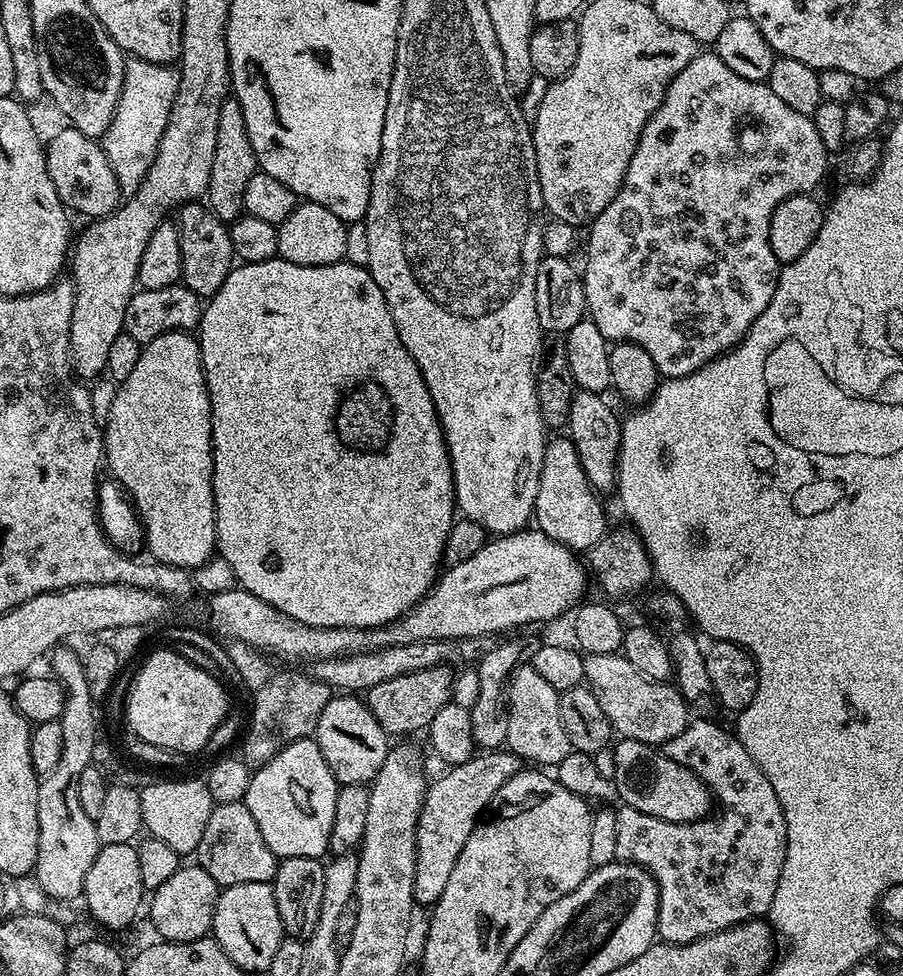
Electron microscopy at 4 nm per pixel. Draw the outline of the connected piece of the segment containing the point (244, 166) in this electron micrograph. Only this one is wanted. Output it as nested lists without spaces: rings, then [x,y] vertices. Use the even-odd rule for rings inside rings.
[[[235,98],[224,100],[218,114],[218,146],[214,146],[214,166],[210,170],[206,193],[206,203],[219,220],[231,222],[244,212],[246,182],[257,171],[256,155],[246,134],[246,118],[242,118],[242,106]]]

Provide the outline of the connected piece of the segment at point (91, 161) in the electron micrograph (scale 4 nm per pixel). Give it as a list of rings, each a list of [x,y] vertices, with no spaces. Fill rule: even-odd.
[[[64,126],[52,141],[47,141],[46,155],[48,173],[65,209],[73,213],[81,212],[82,215],[88,216],[87,218],[99,218],[108,216],[120,207],[122,193],[118,178],[114,178],[114,170],[110,170],[104,145],[99,139],[82,134],[82,130],[77,128]]]

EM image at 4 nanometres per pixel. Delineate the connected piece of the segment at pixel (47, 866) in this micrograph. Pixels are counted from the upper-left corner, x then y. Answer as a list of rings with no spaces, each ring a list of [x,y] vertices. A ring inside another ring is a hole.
[[[68,646],[57,647],[50,656],[51,671],[64,687],[64,709],[59,719],[62,726],[62,758],[58,758],[58,766],[54,766],[54,770],[50,770],[38,786],[38,858],[34,878],[50,898],[73,902],[83,897],[86,874],[90,866],[94,866],[94,858],[102,847],[96,821],[86,814],[86,810],[82,810],[82,802],[78,802],[78,778],[82,778],[82,770],[92,764],[91,755],[98,739],[97,701],[90,694],[81,653],[64,647]]]

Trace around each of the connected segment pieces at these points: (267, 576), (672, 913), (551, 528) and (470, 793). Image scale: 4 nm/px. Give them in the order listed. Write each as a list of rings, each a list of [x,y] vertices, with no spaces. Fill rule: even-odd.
[[[279,258],[253,264],[237,263],[228,273],[226,282],[222,282],[220,289],[203,305],[200,313],[198,329],[200,341],[200,357],[204,367],[204,381],[208,387],[208,397],[212,407],[212,489],[216,503],[216,547],[218,556],[223,563],[230,566],[236,575],[236,583],[245,588],[250,594],[262,598],[274,610],[282,610],[290,618],[302,622],[306,626],[315,628],[381,628],[406,614],[416,603],[431,590],[438,579],[436,567],[441,567],[444,558],[444,547],[448,536],[452,532],[452,525],[458,516],[456,506],[456,491],[454,490],[454,474],[452,463],[448,457],[448,447],[444,441],[444,431],[440,428],[440,420],[434,410],[434,402],[430,398],[430,390],[414,362],[414,358],[402,346],[402,338],[396,329],[394,318],[390,314],[390,306],[374,278],[368,273],[367,267],[359,264],[341,262],[326,266],[298,266],[294,262],[286,262]]]
[[[693,719],[686,730],[674,734],[674,738],[662,745],[662,751],[666,758],[687,768],[692,765],[694,758],[714,766],[720,764],[722,756],[732,756],[732,752],[736,752],[736,756],[732,756],[732,768],[736,768],[736,776],[732,776],[732,792],[736,792],[736,800],[732,800],[732,796],[724,796],[721,802],[732,808],[732,848],[700,848],[700,860],[656,860],[656,864],[660,864],[660,868],[656,868],[660,885],[657,937],[666,944],[685,944],[718,934],[744,920],[767,917],[770,902],[774,902],[774,890],[778,890],[782,862],[786,862],[786,818],[778,802],[778,794],[774,794],[774,786],[770,786],[770,778],[766,778],[754,758],[746,754],[746,746],[742,746],[742,742],[729,729],[727,732],[722,725],[712,720]]]
[[[560,434],[557,440],[549,439],[544,445],[542,474],[538,482],[535,527],[573,552],[587,553],[606,535],[604,508],[599,499],[601,500],[601,497],[596,489],[590,486],[582,470],[582,462],[578,462],[578,450],[574,450],[574,442],[564,434]]]
[[[484,750],[466,762],[453,764],[436,781],[427,785],[422,810],[416,827],[416,877],[414,900],[417,905],[431,906],[446,890],[446,882],[454,871],[454,862],[466,846],[466,838],[476,829],[478,821],[491,805],[494,794],[502,790],[505,782],[521,771],[519,756],[507,750]]]

